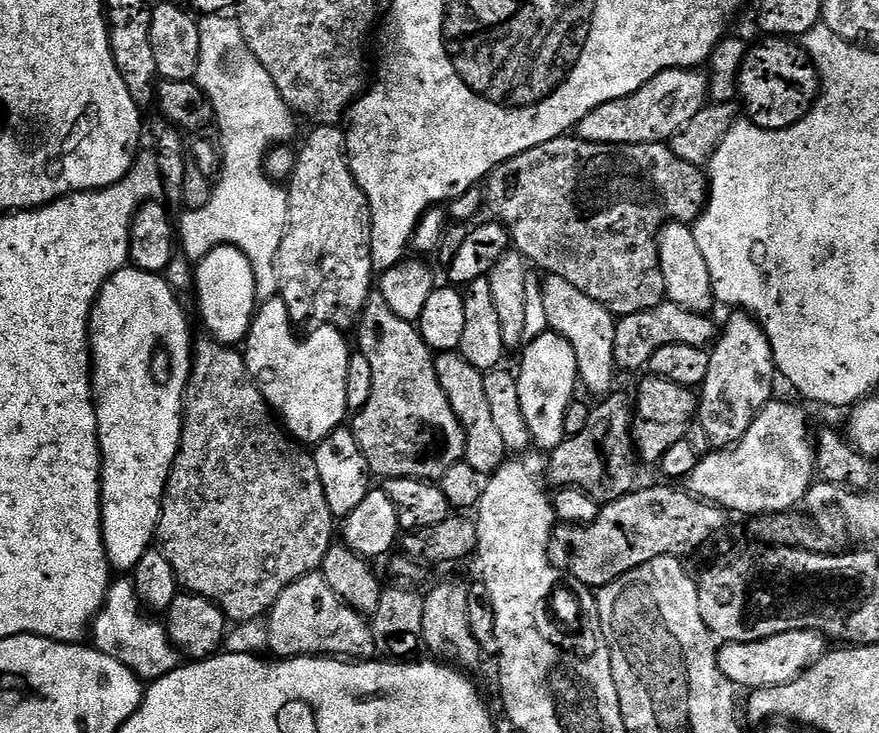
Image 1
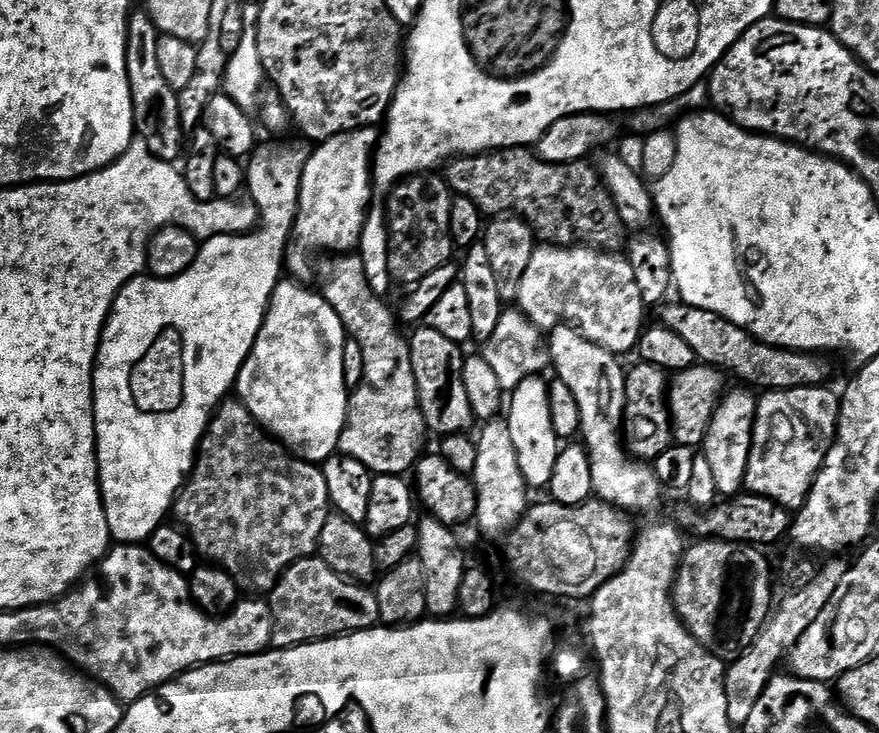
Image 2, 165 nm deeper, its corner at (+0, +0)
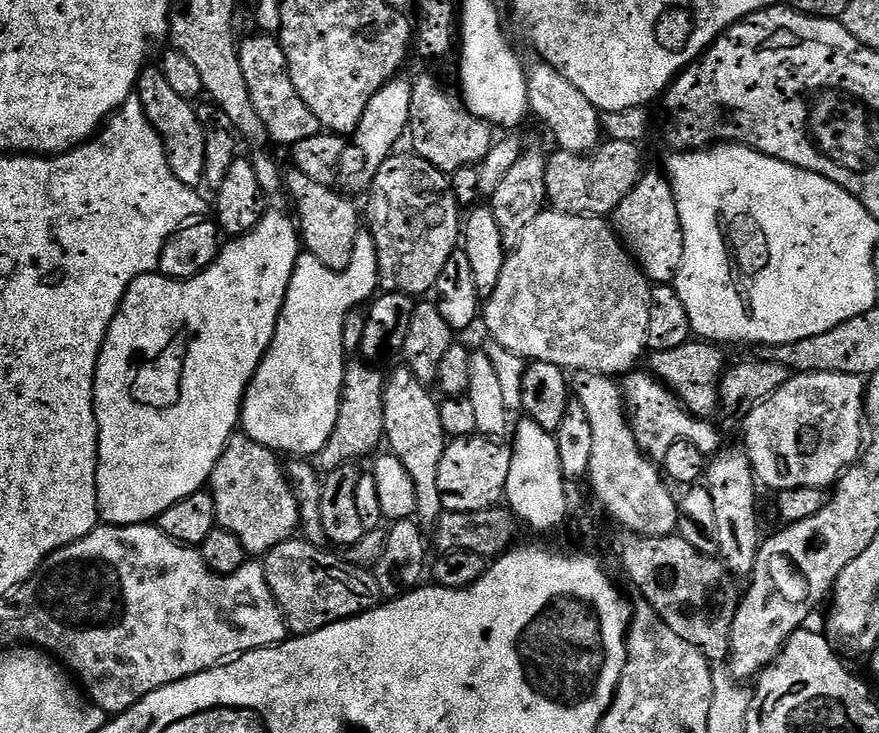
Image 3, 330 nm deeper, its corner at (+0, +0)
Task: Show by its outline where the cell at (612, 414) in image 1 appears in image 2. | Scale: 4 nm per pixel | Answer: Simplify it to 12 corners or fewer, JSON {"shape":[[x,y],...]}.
{"shape":[[636,362],[624,377],[622,439],[654,462],[674,443],[669,373]]}

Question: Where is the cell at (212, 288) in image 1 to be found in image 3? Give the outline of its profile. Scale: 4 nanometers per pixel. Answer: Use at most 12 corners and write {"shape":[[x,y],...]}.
{"shape":[[265,211],[134,278],[96,363],[96,501],[201,491],[302,245]]}

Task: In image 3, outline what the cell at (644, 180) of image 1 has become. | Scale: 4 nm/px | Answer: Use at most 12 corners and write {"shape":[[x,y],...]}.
{"shape":[[432,76],[412,80],[410,148],[443,174],[483,164],[493,129]]}

